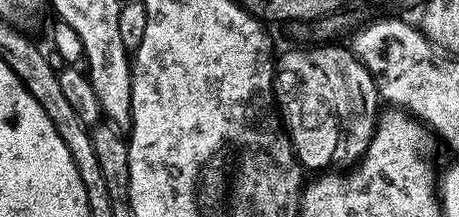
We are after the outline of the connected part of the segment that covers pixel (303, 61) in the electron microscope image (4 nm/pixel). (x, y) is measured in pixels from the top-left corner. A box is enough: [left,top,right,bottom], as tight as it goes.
[273,44,380,170]

